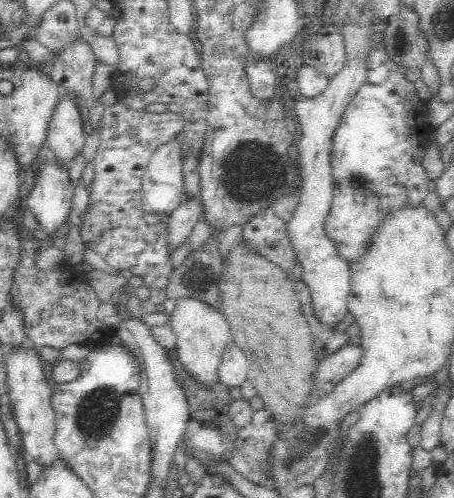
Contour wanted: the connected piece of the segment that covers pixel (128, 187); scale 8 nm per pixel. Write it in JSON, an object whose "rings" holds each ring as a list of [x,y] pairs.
{"rings":[[[123,101],[105,107],[100,122],[100,143],[94,158],[95,177],[91,183],[87,212],[81,215],[79,237],[86,249],[91,249],[103,257],[109,267],[129,270],[133,275],[143,279],[145,287],[165,289],[169,285],[169,276],[173,271],[171,263],[171,248],[169,248],[168,223],[153,222],[149,224],[143,220],[142,178],[147,169],[148,161],[159,145],[169,138],[179,134],[184,129],[185,119],[182,114],[165,112],[164,114],[147,113],[145,110],[135,111],[127,109]]]}

